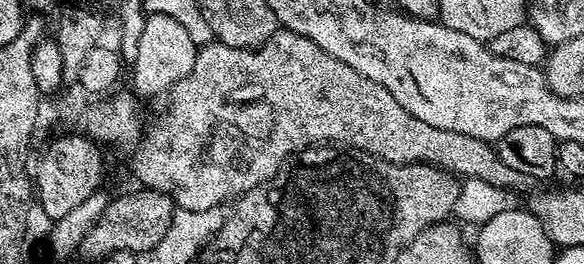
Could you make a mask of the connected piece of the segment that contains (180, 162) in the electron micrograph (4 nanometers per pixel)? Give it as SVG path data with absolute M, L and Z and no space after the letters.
M278 31L258 49L239 49L238 47L226 47L221 41L213 40L207 45L201 45L196 50L194 67L180 82L171 89L170 97L176 101L188 101L188 106L181 111L178 106L172 105L164 113L161 121L156 121L144 133L144 138L136 145L132 153L132 173L137 177L139 184L145 189L153 189L166 194L176 209L184 209L195 215L208 215L213 212L208 206L210 185L212 185L212 165L200 163L198 167L198 147L214 145L216 143L216 131L224 131L226 123L232 123L234 111L240 115L242 99L268 99L276 105L298 105L298 113L302 115L302 123L306 123L306 129L302 127L300 139L304 143L304 149L317 146L324 138L333 139L336 147L358 149L362 153L368 153L379 161L388 161L391 165L435 165L436 168L457 178L473 177L482 179L486 183L492 183L494 187L508 189L516 187L512 185L525 184L526 179L518 171L506 167L502 159L497 155L495 148L487 141L479 141L470 135L458 135L454 131L442 131L438 127L430 127L430 123L422 123L386 91L378 83L366 79L354 67L334 59L326 51L322 51L310 39L306 39L297 33Z

